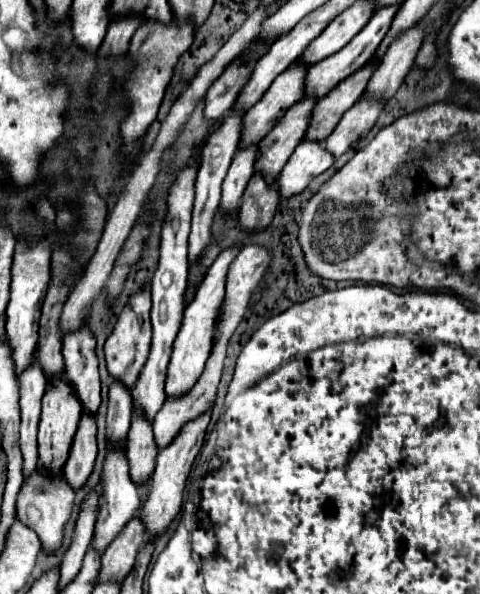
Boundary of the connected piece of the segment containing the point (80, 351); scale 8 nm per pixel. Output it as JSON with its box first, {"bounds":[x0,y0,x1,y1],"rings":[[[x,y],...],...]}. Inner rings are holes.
{"bounds":[62,325,100,415],"rings":[[[86,325],[84,331],[68,335],[68,339],[64,339],[62,343],[68,385],[72,387],[82,409],[90,415],[96,415],[100,407],[100,375],[94,347],[96,341]]]}

